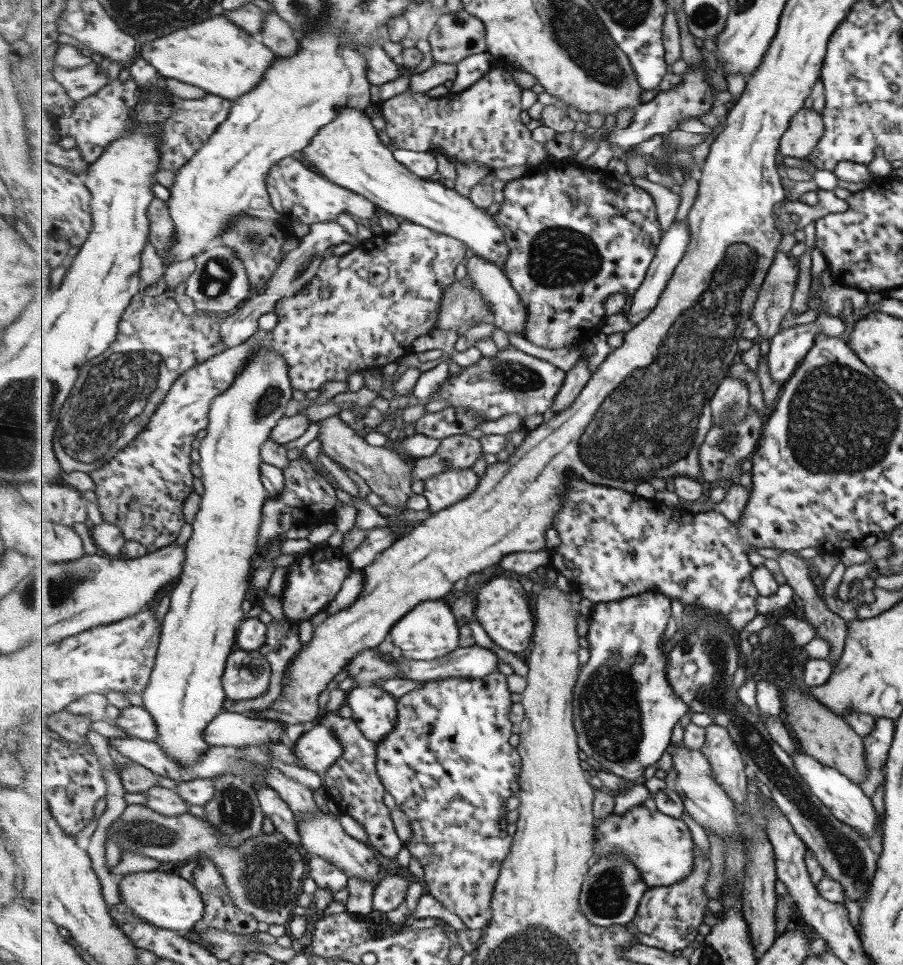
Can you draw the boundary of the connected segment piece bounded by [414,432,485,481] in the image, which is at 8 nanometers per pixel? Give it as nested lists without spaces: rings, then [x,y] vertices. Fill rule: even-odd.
[[[463,432],[453,433],[443,439],[433,456],[415,461],[415,481],[426,481],[449,469],[465,469],[473,466],[483,456],[481,440]]]

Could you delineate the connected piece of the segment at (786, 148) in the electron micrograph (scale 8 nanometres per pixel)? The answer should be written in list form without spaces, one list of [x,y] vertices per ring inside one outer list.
[[[803,107],[791,120],[791,125],[783,136],[779,147],[783,158],[803,160],[805,156],[809,157],[824,135],[823,125],[819,114]]]

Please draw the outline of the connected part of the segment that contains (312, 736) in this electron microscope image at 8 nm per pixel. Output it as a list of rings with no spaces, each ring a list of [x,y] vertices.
[[[329,726],[309,727],[295,742],[295,755],[299,757],[300,770],[311,769],[319,774],[329,770],[343,752],[343,741]]]

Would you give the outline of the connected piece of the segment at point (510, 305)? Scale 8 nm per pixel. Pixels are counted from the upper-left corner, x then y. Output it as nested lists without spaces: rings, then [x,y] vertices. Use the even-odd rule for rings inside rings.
[[[473,254],[465,264],[467,274],[473,277],[475,287],[483,293],[493,309],[494,324],[505,333],[514,332],[525,337],[527,305],[523,304],[506,272],[500,266]]]

